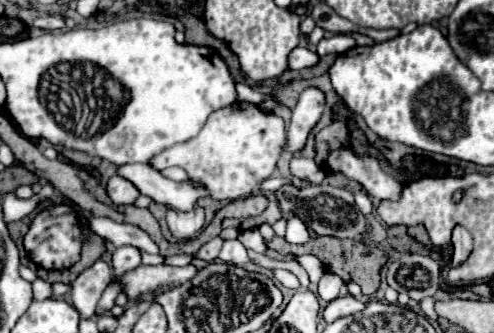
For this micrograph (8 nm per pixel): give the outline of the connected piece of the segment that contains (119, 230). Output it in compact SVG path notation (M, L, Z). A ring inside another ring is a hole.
M89 215L87 225L93 233L97 233L99 237L111 241L115 247L133 245L133 247L137 247L141 251L147 251L147 253L153 253L153 255L159 253L153 239L143 229L139 229L137 225L115 223L111 219L101 219L101 217L93 217L93 215Z

